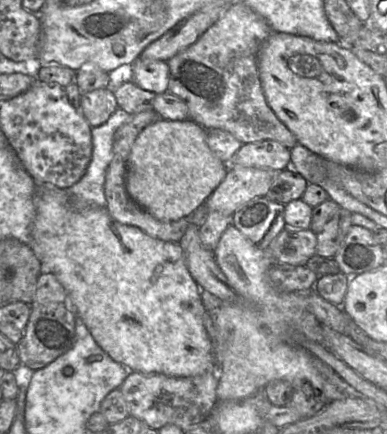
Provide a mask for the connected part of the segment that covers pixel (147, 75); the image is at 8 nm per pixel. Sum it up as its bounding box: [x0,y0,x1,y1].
[132,59,169,95]

